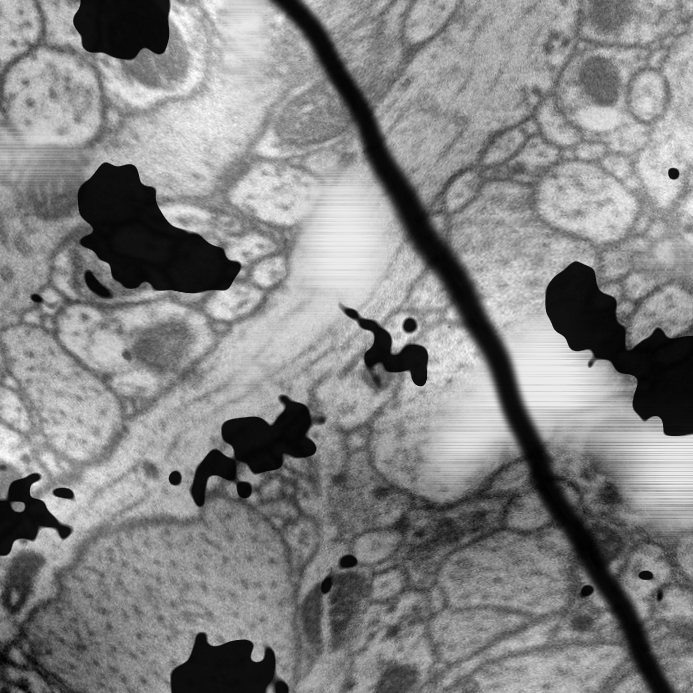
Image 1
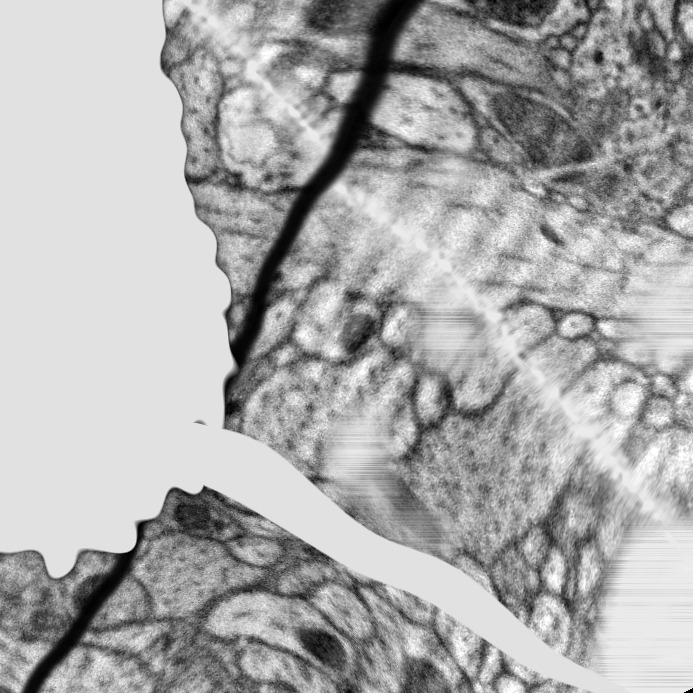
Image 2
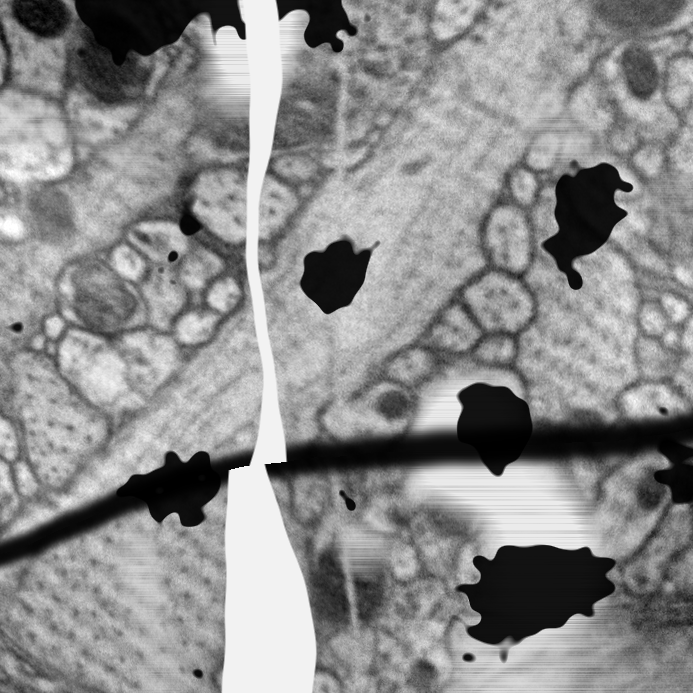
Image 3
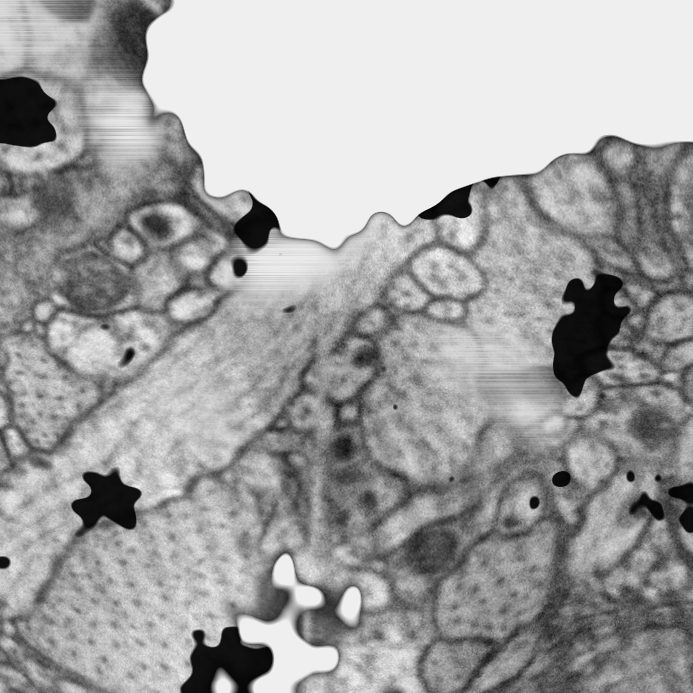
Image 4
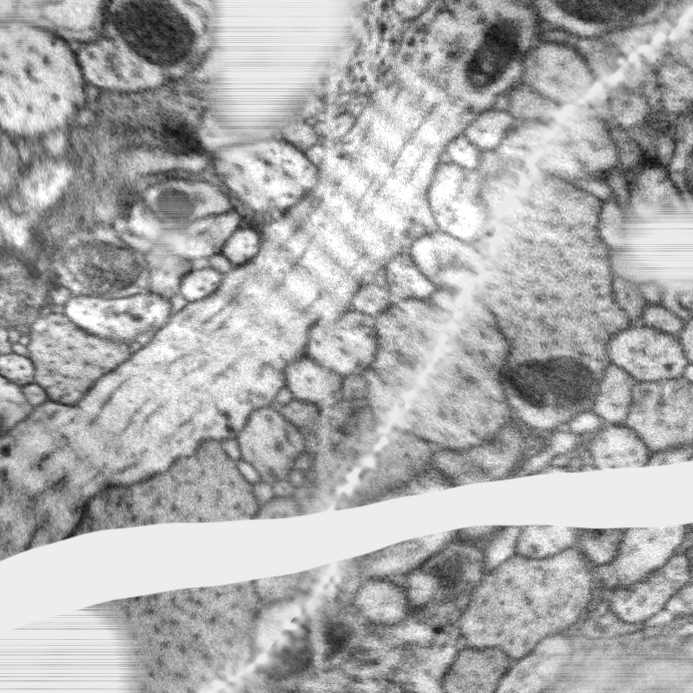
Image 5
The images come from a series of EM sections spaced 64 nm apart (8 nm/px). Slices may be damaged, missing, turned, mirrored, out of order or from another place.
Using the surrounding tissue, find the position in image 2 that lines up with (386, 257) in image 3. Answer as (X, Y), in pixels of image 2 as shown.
(468, 231)

